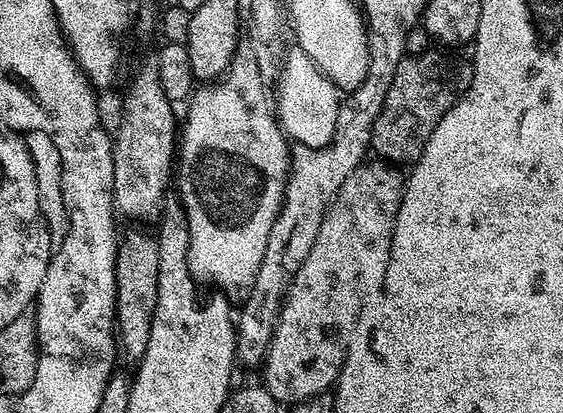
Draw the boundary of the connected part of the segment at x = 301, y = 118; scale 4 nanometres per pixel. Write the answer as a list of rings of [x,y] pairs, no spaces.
[[[296,45],[292,46],[285,58],[275,88],[277,88],[276,118],[284,134],[298,146],[327,147],[335,135],[336,125],[339,122],[341,95],[334,82],[323,74],[322,68],[317,66],[305,51]]]

